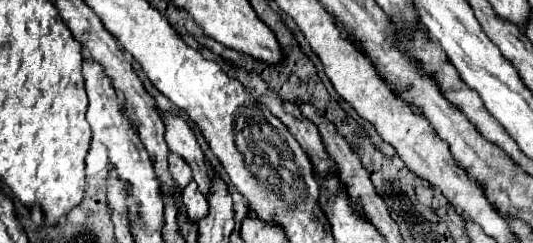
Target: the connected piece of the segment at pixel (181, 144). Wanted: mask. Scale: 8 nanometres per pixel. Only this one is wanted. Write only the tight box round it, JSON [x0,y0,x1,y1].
[163,115,213,197]

